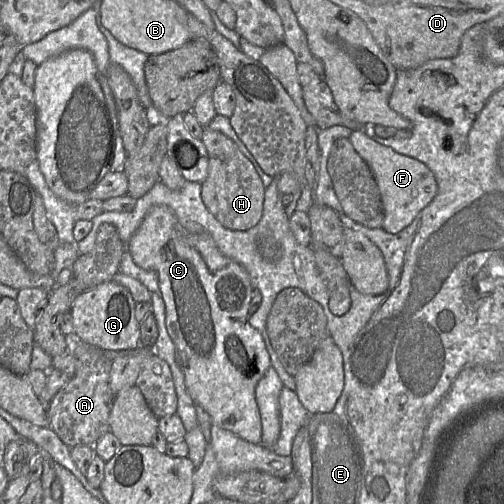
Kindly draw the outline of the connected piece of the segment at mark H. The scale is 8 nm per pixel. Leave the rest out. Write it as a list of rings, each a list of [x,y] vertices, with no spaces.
[[[204,127],[201,138],[208,152],[208,175],[201,184],[201,198],[207,210],[225,228],[246,231],[260,221],[265,187],[253,164],[238,146],[224,134]]]

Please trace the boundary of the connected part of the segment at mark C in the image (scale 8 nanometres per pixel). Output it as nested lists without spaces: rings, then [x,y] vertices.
[[[155,205],[150,209],[141,225],[129,240],[128,250],[131,253],[133,261],[140,268],[154,271],[158,276],[159,294],[163,298],[166,309],[166,328],[172,342],[174,343],[179,358],[178,365],[181,367],[184,374],[185,387],[187,393],[194,402],[195,408],[196,406],[202,407],[210,416],[212,425],[230,431],[249,443],[255,445],[261,444],[262,427],[256,402],[255,389],[259,380],[271,366],[271,362],[261,334],[250,325],[248,320],[248,310],[252,299],[253,288],[250,277],[245,268],[223,255],[210,236],[205,234],[194,234],[185,230],[178,223],[172,211],[165,205]]]

